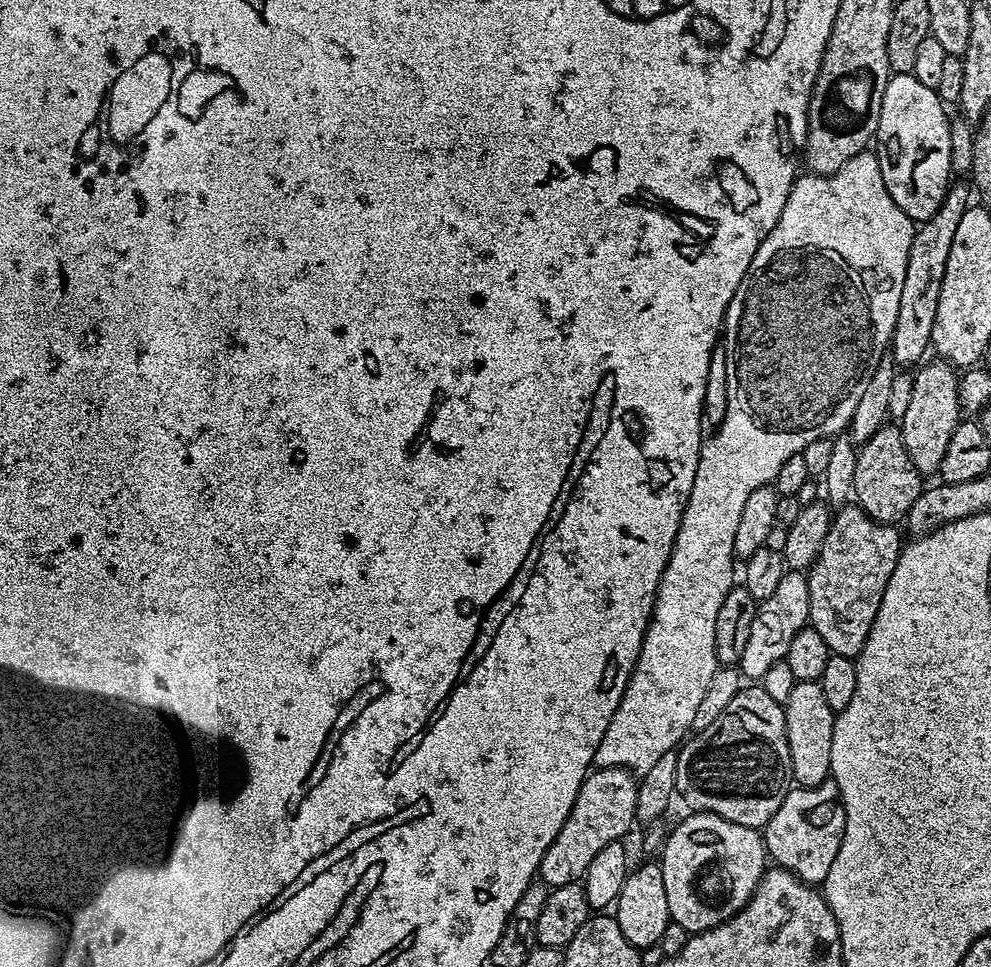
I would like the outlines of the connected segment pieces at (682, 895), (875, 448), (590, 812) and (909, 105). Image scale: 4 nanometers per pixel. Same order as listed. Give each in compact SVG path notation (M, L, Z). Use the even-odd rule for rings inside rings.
M692 818L684 820L662 844L664 857L658 860L662 882L666 886L666 902L671 923L682 926L690 934L699 934L716 928L722 922L741 912L758 886L765 871L766 849L763 835L757 829L732 824L719 818Z
M882 426L879 430L866 441L859 445L856 453L856 465L854 466L852 491L854 493L855 503L860 505L860 509L870 517L871 520L877 520L879 524L899 525L907 517L908 512L914 506L914 502L920 496L922 491L922 474L910 462L910 454L904 445L904 439L900 433L899 427Z
M597 767L589 771L578 798L571 804L570 814L563 821L562 830L558 830L558 838L547 844L546 854L542 854L538 876L548 883L549 889L577 883L590 862L594 862L598 850L625 839L623 836L636 820L637 783L637 777L624 768Z
M911 74L889 75L888 85L882 94L874 151L882 170L882 182L886 182L886 190L890 190L890 198L894 198L896 205L915 222L926 221L939 210L953 179L952 128L948 125L948 116L944 111L946 105L936 89L922 86L922 82L918 82L918 78Z

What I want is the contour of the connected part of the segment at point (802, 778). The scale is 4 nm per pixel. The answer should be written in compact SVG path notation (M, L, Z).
M801 680L790 690L790 698L783 701L784 721L786 722L786 738L790 746L790 762L792 763L791 779L799 787L813 788L829 779L830 742L834 738L834 722L836 717L832 707L826 702L819 683L814 680Z

